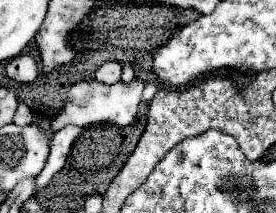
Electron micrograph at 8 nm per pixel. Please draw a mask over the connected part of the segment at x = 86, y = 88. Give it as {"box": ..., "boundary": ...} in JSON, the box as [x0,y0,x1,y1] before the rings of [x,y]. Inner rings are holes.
{"box":[49,80,141,132],"boundary":[[[83,80],[75,86],[69,88],[69,96],[61,112],[49,120],[51,132],[59,132],[63,126],[73,124],[73,126],[91,126],[91,124],[101,124],[101,122],[111,122],[117,126],[129,126],[137,114],[139,102],[141,102],[141,92],[131,92],[131,84],[117,82],[117,84],[101,84],[95,80]],[[79,104],[79,106],[73,106]]]}

